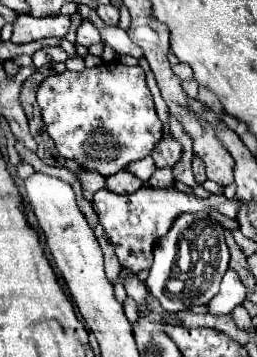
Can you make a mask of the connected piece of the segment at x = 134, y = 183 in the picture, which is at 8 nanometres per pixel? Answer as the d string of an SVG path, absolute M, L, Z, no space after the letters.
M121 169L119 173L107 177L107 189L115 193L135 193L141 187L143 187L143 181L133 173L129 173L127 169Z

